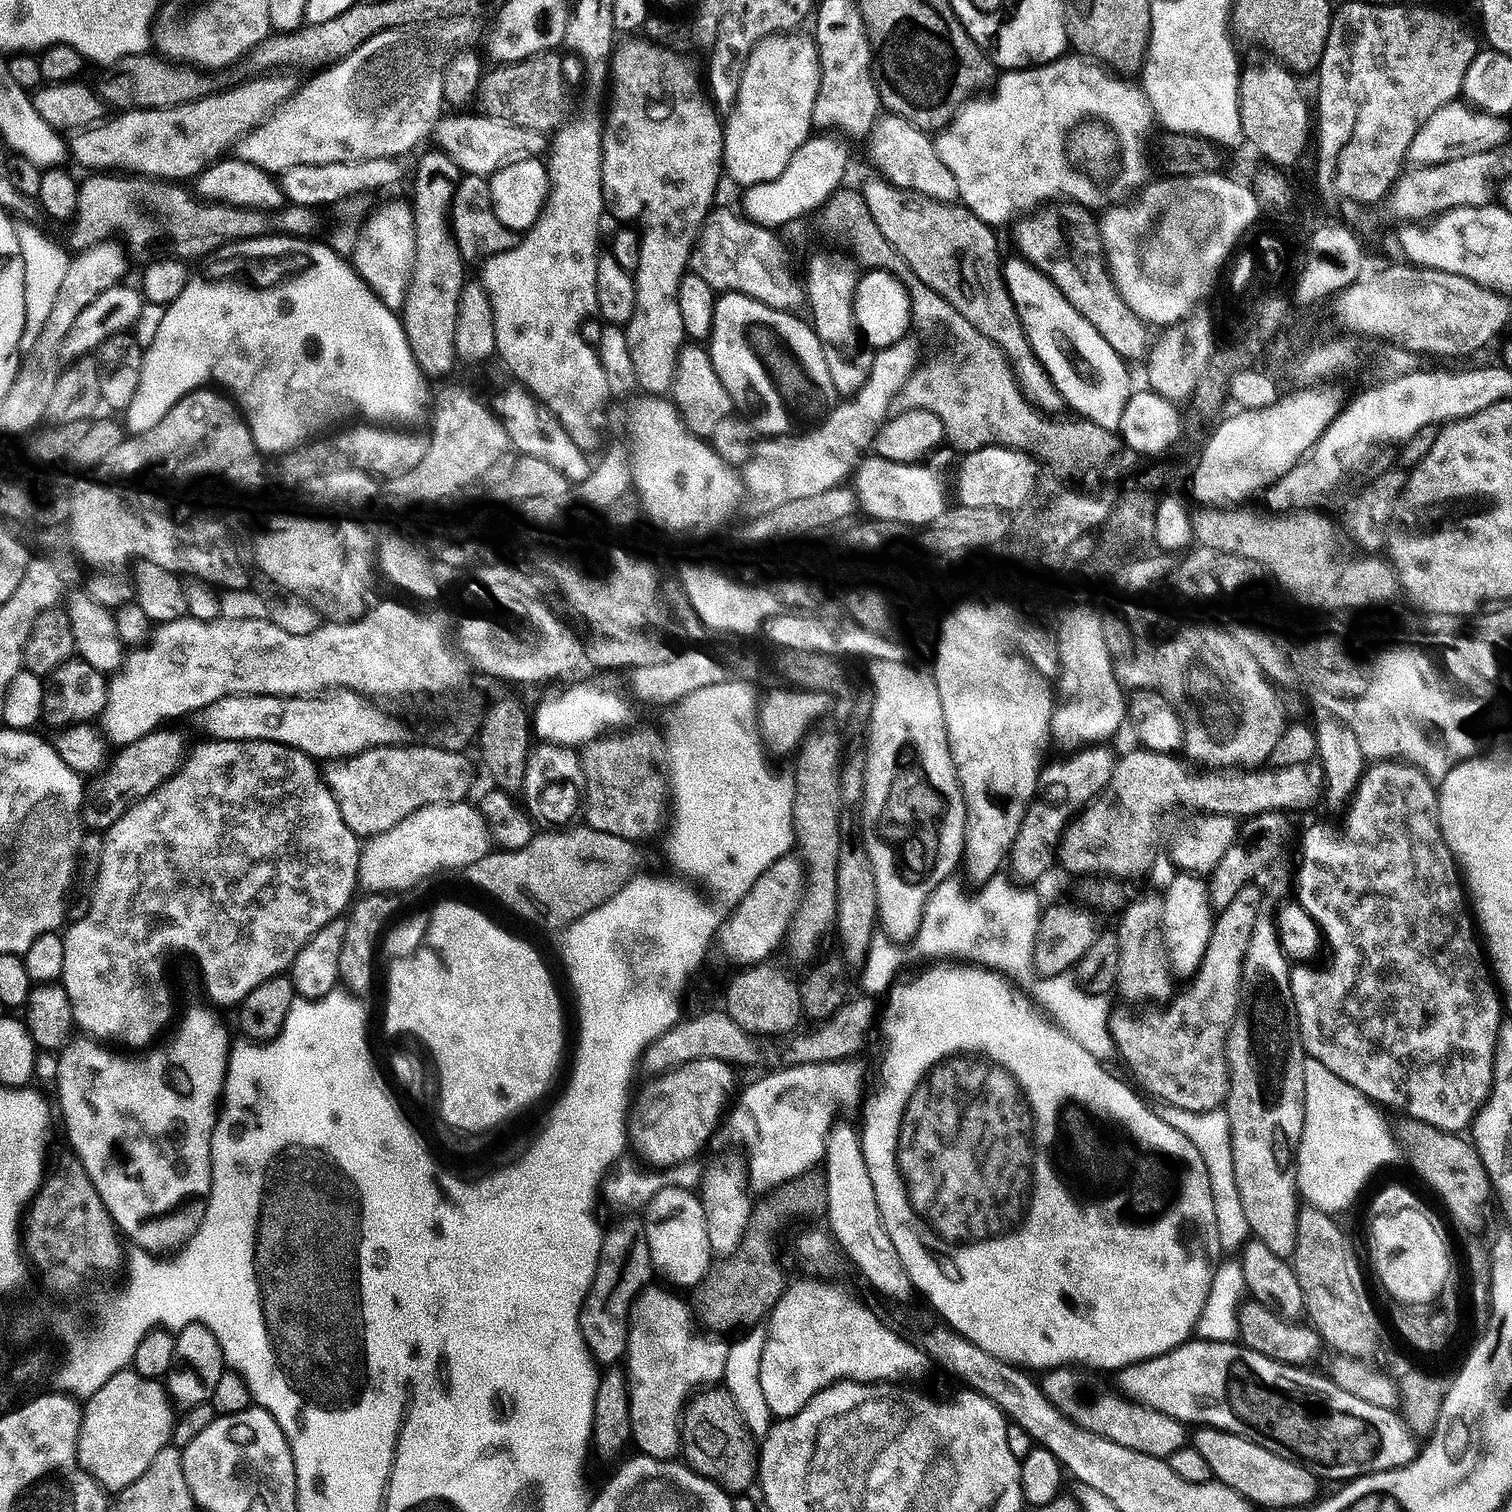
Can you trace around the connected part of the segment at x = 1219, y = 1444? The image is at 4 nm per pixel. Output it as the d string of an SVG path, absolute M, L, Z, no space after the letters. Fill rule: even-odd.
M1201 1427L1197 1432L1200 1433L1197 1436L1195 1433L1194 1447L1198 1450L1198 1454L1202 1454L1202 1458L1206 1458L1213 1477L1219 1483L1238 1490L1253 1505L1284 1510L1294 1507L1296 1501L1304 1503L1305 1506L1317 1503L1321 1495L1319 1494L1321 1481L1311 1468L1305 1468L1303 1464L1295 1464L1292 1460L1278 1458L1278 1454L1246 1438L1217 1428Z

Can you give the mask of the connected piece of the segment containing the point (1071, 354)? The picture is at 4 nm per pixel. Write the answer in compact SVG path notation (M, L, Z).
M1015 258L1003 265L1004 281L1008 283L1010 298L1020 312L1020 321L1026 330L1026 338L1030 342L1033 354L1042 362L1046 374L1053 380L1058 394L1064 399L1069 409L1073 408L1079 419L1093 423L1104 431L1119 433L1120 423L1124 417L1126 406L1134 391L1132 376L1128 373L1129 361L1124 360L1115 352L1106 339L1067 301L1058 288L1046 274L1023 258Z

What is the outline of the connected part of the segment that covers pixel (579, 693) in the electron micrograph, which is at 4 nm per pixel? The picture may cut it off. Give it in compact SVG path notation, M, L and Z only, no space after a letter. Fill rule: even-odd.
M576 684L565 692L556 692L546 697L536 712L534 708L535 739L545 745L580 750L585 744L627 729L631 725L628 723L632 720L633 701L625 696L618 689L607 688L604 684Z

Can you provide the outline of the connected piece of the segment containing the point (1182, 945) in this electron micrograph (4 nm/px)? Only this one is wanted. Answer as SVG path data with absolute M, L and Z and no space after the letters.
M1180 874L1180 877L1168 888L1168 893L1163 893L1164 913L1164 945L1168 951L1168 963L1172 965L1173 973L1177 977L1185 976L1191 978L1196 975L1202 966L1202 958L1206 958L1206 950L1210 946L1210 938L1216 929L1217 913L1214 911L1211 902L1209 885L1199 876Z

